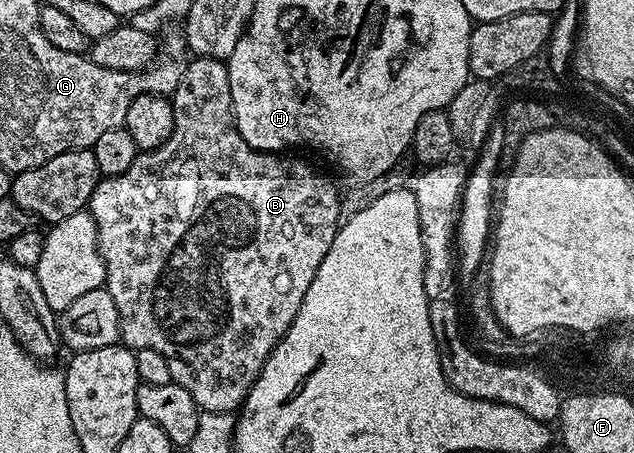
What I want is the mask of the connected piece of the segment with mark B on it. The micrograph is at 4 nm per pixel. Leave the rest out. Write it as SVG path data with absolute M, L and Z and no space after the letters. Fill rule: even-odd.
M194 57L186 65L183 80L179 80L179 88L175 88L171 101L175 112L175 128L169 139L159 148L138 153L127 172L102 177L87 209L97 225L97 243L105 265L104 289L111 292L115 308L119 308L120 341L134 352L155 348L155 352L167 360L173 381L191 392L198 410L207 414L233 414L240 411L241 403L249 395L263 364L287 328L291 328L303 304L303 296L307 296L307 288L311 288L311 280L315 280L315 272L319 272L319 264L323 264L323 256L327 256L335 240L342 195L333 187L331 179L324 178L303 159L284 158L287 157L284 153L265 153L248 146L236 128L228 68L222 59Z

